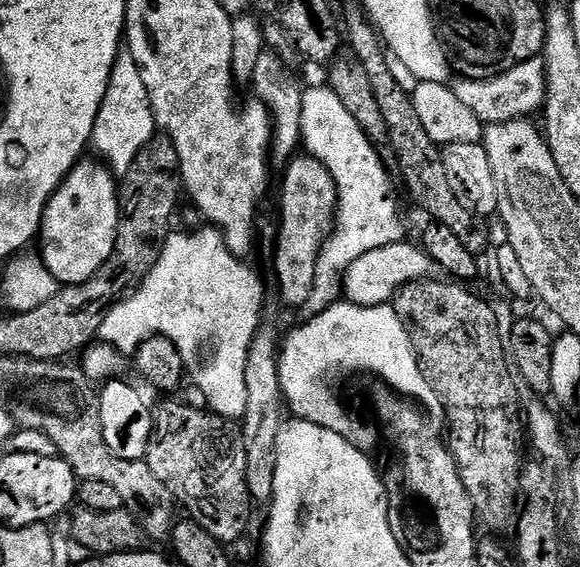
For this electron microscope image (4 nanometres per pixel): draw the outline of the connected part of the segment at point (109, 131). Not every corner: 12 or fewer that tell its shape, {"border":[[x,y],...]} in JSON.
{"border":[[121,50],[91,150],[127,176],[158,133],[134,53]]}

